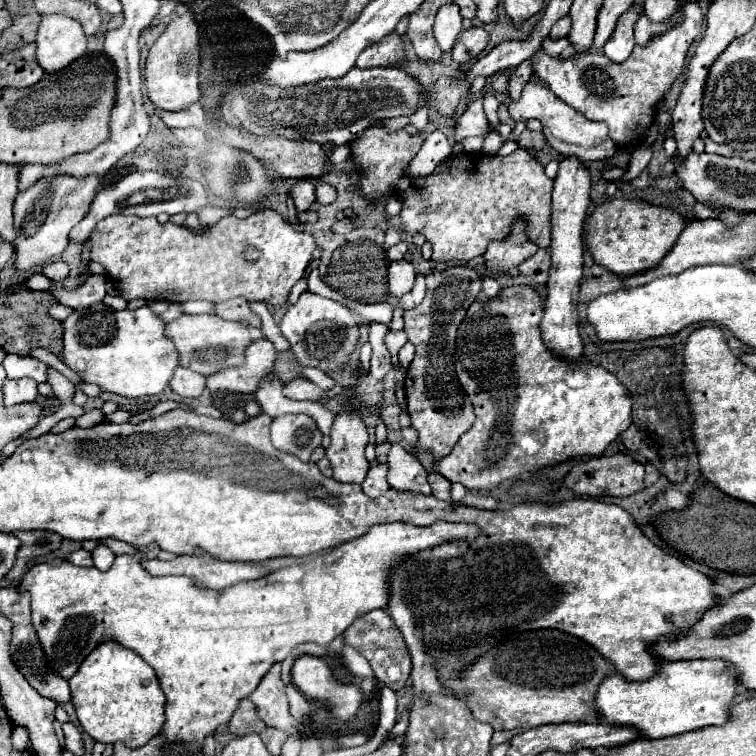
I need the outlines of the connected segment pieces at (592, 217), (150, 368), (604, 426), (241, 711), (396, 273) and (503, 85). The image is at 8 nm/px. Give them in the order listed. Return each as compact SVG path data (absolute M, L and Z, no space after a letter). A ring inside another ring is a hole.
M618 199L600 203L594 211L586 217L584 223L584 245L592 253L594 263L602 265L604 269L616 275L636 275L646 269L652 269L664 253L668 253L678 239L680 231L686 227L686 219L666 207L650 205L640 199Z
M94 303L84 309L74 309L62 325L62 361L82 381L94 383L106 393L122 395L126 399L158 395L178 367L176 349L164 335L164 321L148 307L114 311L104 303Z
M514 285L502 289L498 299L474 301L460 323L454 365L458 381L474 405L476 423L466 431L466 435L460 437L444 463L436 463L436 471L444 473L450 483L462 483L466 489L474 491L492 491L502 481L530 479L540 469L550 465L570 459L598 457L622 431L630 427L632 399L612 373L582 359L580 371L588 377L588 383L580 389L566 383L566 373L570 367L566 361L556 359L544 347L540 337L540 319L544 309L542 301L544 299L534 289Z
M244 699L238 709L234 711L230 723L228 723L228 731L236 737L242 735L250 735L250 733L258 733L258 725L264 725L262 719L256 713L256 707L250 699Z
M394 261L388 267L388 289L390 295L402 299L406 293L412 291L414 285L414 265L410 261Z
M502 69L502 71L498 71L490 77L490 85L496 93L508 93L508 81L510 81L510 71L508 69Z

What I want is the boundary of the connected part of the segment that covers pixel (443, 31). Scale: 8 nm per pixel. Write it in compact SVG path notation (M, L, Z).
M456 3L440 7L433 26L434 36L442 51L450 51L456 37L462 33L462 15Z

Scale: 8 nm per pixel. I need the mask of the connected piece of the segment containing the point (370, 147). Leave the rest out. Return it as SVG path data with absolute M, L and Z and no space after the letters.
M380 121L366 127L358 139L348 141L354 167L360 171L360 195L368 201L386 195L398 197L402 201L400 229L408 235L422 233L432 243L432 261L470 261L484 255L488 243L506 239L516 221L524 223L528 241L538 247L550 245L554 183L532 155L524 149L508 157L462 151L450 159L456 161L456 169L436 169L430 175L416 177L408 171L408 165L422 143L422 137L414 137L404 129L388 131Z

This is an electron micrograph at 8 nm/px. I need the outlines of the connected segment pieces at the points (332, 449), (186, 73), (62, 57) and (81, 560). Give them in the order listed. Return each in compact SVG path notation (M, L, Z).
M348 393L332 427L332 445L326 449L334 479L340 483L362 483L366 471L370 469L364 457L368 431L358 411L360 403Z
M188 11L174 21L170 21L164 33L156 39L156 43L148 51L146 67L144 67L144 81L146 81L146 95L158 109L166 111L180 111L190 103L200 99L198 89L198 67L200 67L200 51L198 51L198 23L194 15Z
M44 15L36 37L36 59L46 73L58 73L86 55L86 33L76 19Z
M74 551L70 557L68 557L70 563L76 563L76 565L82 565L82 567L92 567L92 553L90 551Z

